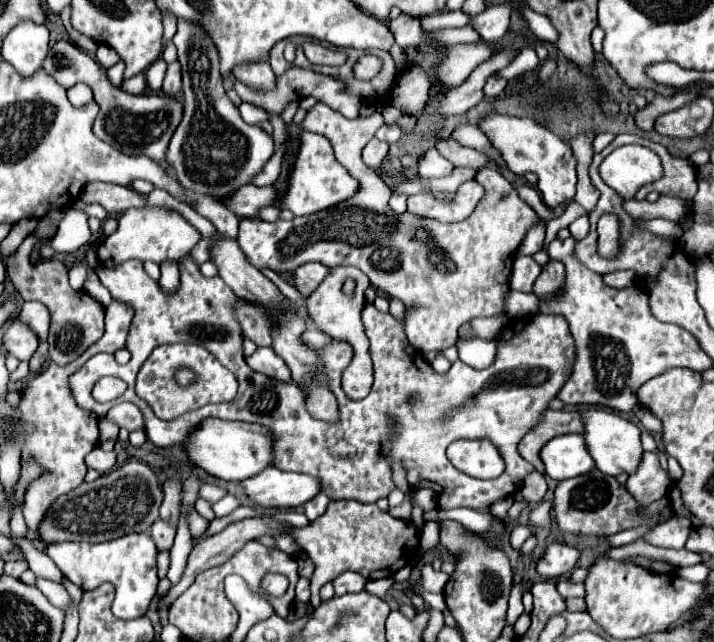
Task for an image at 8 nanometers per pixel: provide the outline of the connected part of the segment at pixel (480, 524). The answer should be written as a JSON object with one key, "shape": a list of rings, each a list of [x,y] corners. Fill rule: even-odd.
{"shape":[[[434,508],[432,511],[425,513],[423,519],[425,523],[431,520],[455,520],[475,533],[484,534],[492,525],[493,516],[468,508],[453,508],[449,510]]]}

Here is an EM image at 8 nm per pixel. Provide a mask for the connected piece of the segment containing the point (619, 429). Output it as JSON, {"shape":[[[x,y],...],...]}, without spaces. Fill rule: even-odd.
{"shape":[[[590,409],[590,411],[582,411],[582,421],[586,427],[584,439],[586,439],[586,447],[592,455],[592,459],[596,461],[596,467],[612,477],[618,477],[620,473],[636,473],[640,461],[642,461],[642,445],[640,445],[640,429],[614,413],[608,411],[598,411],[598,409]]]}

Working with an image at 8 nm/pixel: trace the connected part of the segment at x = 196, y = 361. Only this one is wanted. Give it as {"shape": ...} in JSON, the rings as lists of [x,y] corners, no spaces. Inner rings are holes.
{"shape":[[[174,343],[156,347],[142,365],[136,381],[138,397],[144,399],[160,419],[166,421],[172,421],[174,417],[180,417],[182,413],[194,411],[208,403],[232,401],[236,397],[236,391],[238,391],[236,377],[226,367],[222,367],[212,353],[208,353],[202,345],[194,343]],[[180,367],[190,369],[196,375],[196,381],[190,385],[190,389],[180,389],[178,383],[174,383],[174,371],[178,371]]]}

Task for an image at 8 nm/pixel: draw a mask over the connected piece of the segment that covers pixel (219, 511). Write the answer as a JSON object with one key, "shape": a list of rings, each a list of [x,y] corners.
{"shape":[[[226,495],[212,505],[216,517],[227,516],[240,506],[240,501],[233,495]]]}

